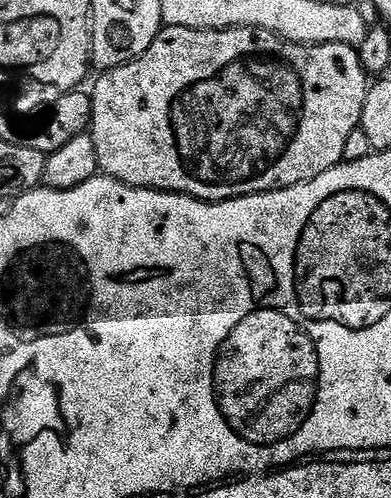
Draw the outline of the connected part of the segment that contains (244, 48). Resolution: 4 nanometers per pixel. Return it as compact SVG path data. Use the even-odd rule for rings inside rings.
M162 27L161 33L151 42L148 50L137 60L130 64L124 64L118 68L111 68L100 73L97 85L91 88L93 97L93 122L91 125L91 135L95 142L95 154L97 155L97 167L104 175L118 180L124 184L130 184L133 188L155 188L159 192L179 192L182 196L194 196L197 200L212 202L214 200L234 200L236 196L253 196L256 192L273 192L276 188L290 188L296 184L307 182L311 178L319 178L327 170L331 170L336 164L342 163L345 159L343 145L347 143L347 137L351 135L351 130L360 128L361 115L363 114L363 102L367 102L367 94L371 87L370 73L365 71L361 64L361 54L358 49L346 44L290 44L287 40L282 40L274 32L268 32L262 28L171 28Z

